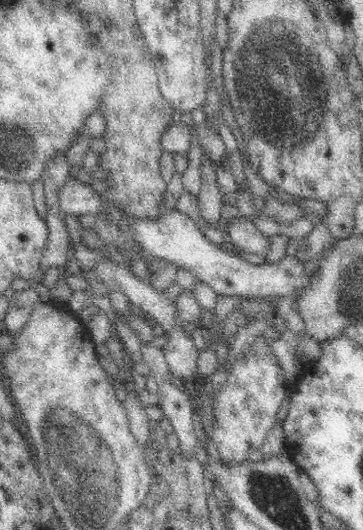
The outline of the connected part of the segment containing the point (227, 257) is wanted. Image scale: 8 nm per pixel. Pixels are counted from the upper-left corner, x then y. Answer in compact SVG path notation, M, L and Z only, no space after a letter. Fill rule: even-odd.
M167 210L158 219L152 221L133 221L127 223L128 232L135 237L145 254L159 260L165 260L191 271L196 278L208 284L221 296L271 297L288 299L292 295L299 298L310 287L310 276L305 272L304 264L293 256L285 255L280 262L266 263L263 266L252 265L243 259L230 255L227 251L207 240L196 222L179 210Z

